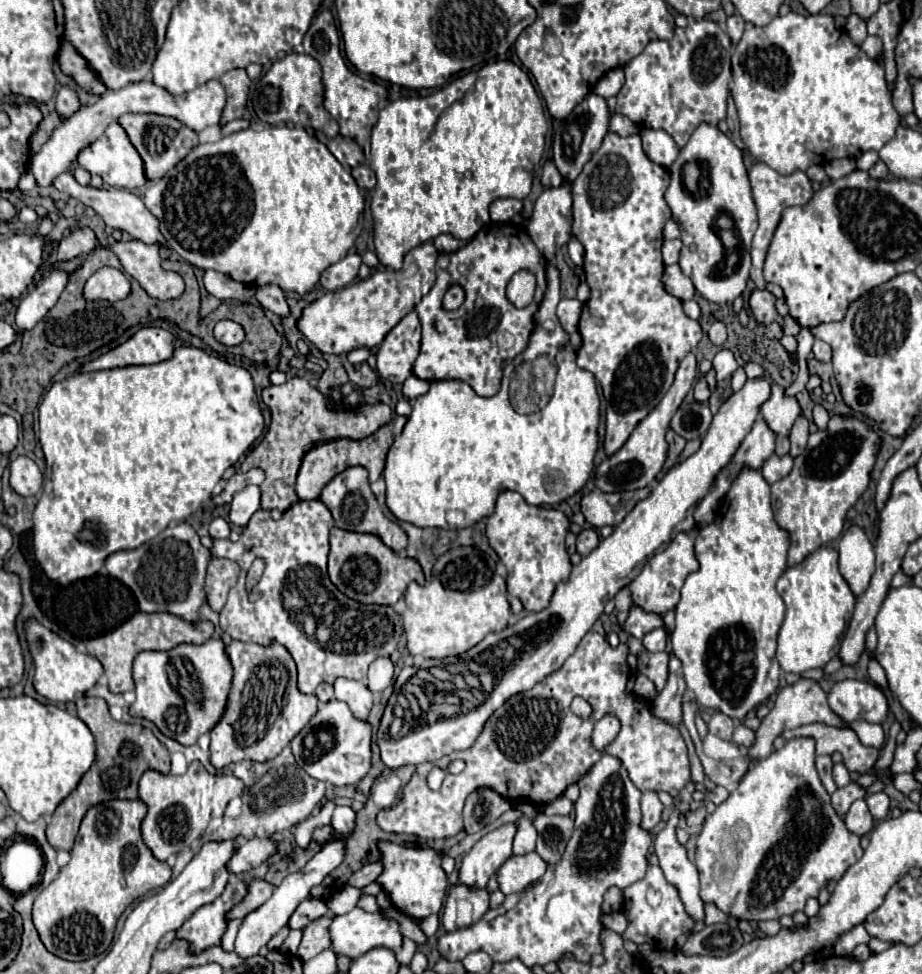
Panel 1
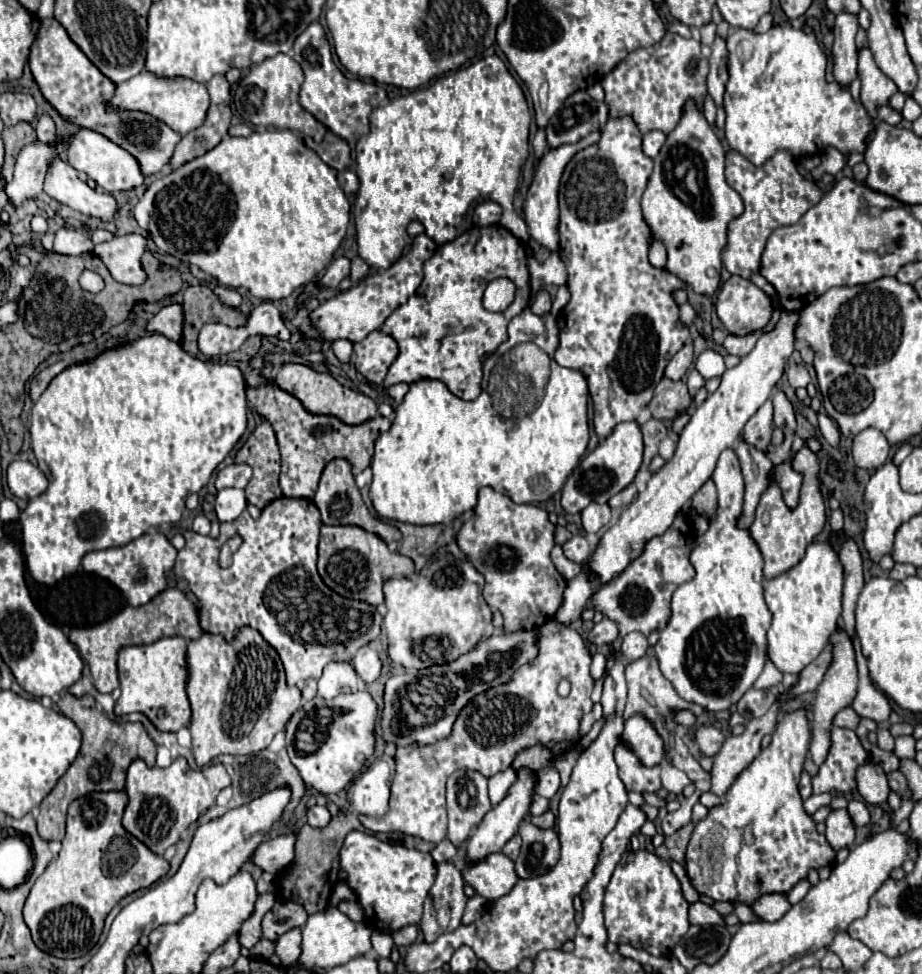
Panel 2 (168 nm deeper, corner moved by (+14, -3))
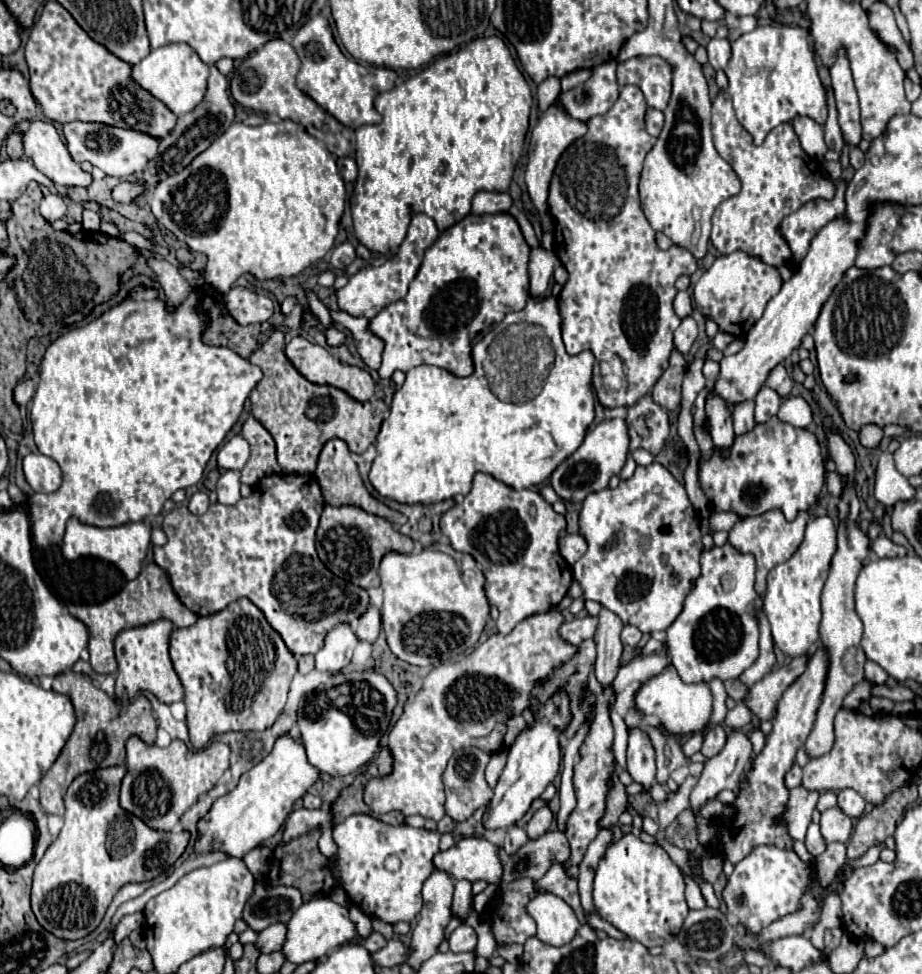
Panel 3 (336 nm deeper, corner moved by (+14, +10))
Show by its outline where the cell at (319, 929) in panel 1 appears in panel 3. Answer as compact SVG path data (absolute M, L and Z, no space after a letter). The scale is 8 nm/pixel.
M274 923L258 933L256 947L260 949L260 953L274 953L274 951L280 951L284 943L286 943L286 925Z

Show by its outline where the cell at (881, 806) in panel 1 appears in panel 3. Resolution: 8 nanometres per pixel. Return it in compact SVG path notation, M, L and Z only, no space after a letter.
M842 789L842 791L838 791L838 807L848 817L862 817L864 807L866 807L866 801L854 789Z

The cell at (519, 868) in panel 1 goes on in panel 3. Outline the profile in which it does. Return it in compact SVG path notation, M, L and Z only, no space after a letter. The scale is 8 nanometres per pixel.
M466 837L460 839L454 847L434 857L434 865L440 871L446 871L452 879L468 881L486 881L498 885L502 881L502 859L500 847L480 839Z

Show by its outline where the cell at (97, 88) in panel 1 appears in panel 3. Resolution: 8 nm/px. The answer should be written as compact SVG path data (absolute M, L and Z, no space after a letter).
M48 1L26 43L30 89L50 121L96 121L134 129L162 139L174 129L176 115L154 95L130 79L130 65L88 37L88 33L58 3Z

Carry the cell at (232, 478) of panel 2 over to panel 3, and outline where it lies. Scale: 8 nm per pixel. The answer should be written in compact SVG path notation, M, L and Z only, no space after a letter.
M242 435L232 437L222 445L218 451L218 467L220 469L232 469L232 471L242 471L246 461L250 459L250 445Z

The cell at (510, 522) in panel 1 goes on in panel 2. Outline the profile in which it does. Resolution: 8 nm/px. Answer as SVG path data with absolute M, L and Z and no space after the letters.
M480 488L474 516L462 524L456 542L486 578L484 598L490 608L500 610L504 616L504 632L530 630L554 618L562 604L566 580L550 560L554 524L548 520L546 510L534 504L514 504L492 488Z

